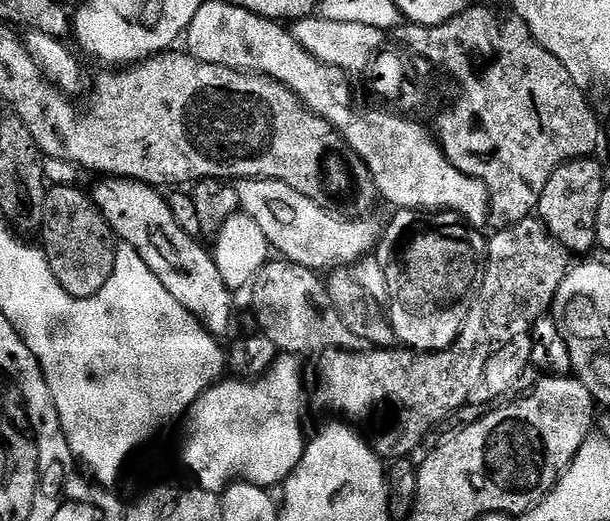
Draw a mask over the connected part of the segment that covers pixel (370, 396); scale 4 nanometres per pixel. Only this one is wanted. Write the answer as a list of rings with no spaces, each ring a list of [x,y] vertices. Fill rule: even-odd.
[[[535,215],[524,221],[504,224],[500,229],[503,229],[500,233],[490,234],[477,300],[466,310],[459,338],[448,349],[442,349],[439,353],[417,353],[406,347],[371,347],[366,351],[331,349],[318,358],[319,386],[315,389],[316,403],[323,409],[332,409],[335,413],[352,417],[347,418],[352,422],[363,421],[362,428],[378,457],[390,459],[413,452],[422,443],[431,425],[445,420],[450,413],[451,416],[458,414],[470,402],[473,387],[481,383],[491,354],[506,342],[503,340],[510,333],[518,331],[523,317],[529,316],[531,309],[543,315],[554,306],[555,296],[569,268],[567,248],[553,239],[551,232]]]

